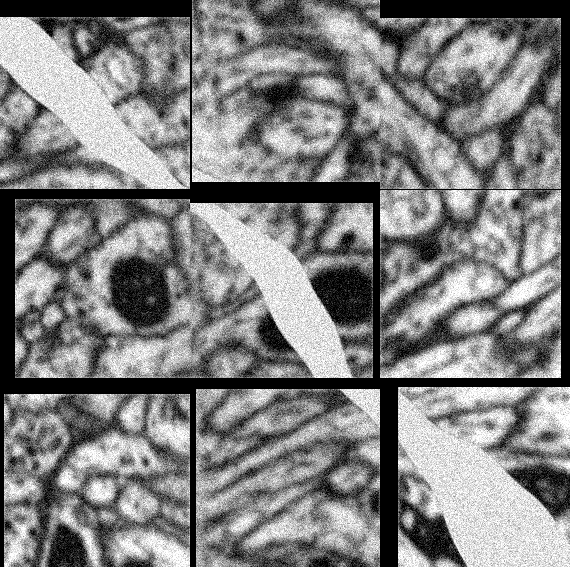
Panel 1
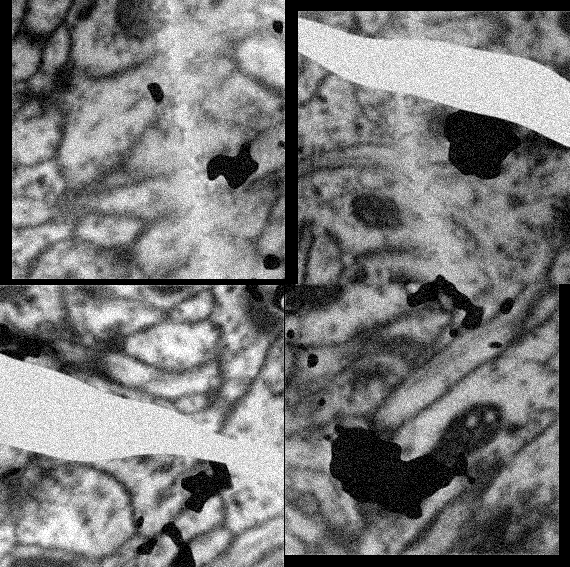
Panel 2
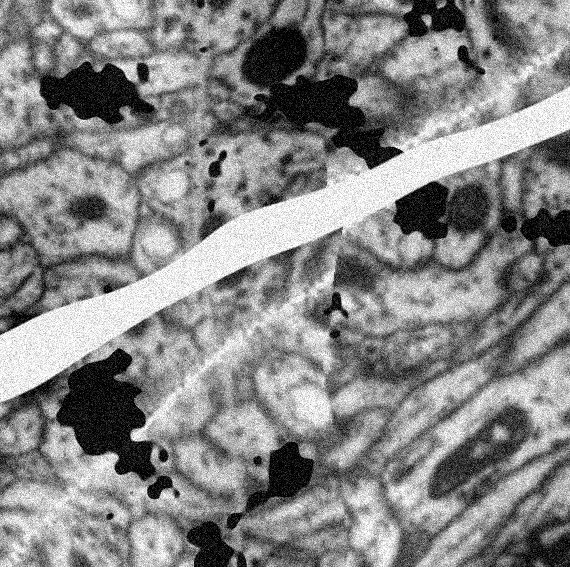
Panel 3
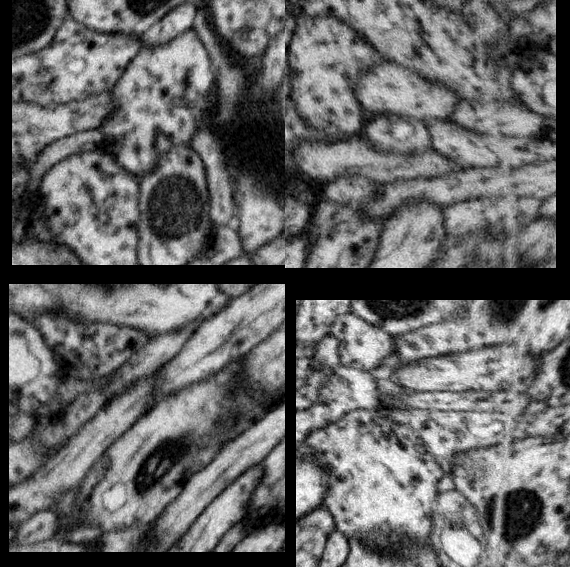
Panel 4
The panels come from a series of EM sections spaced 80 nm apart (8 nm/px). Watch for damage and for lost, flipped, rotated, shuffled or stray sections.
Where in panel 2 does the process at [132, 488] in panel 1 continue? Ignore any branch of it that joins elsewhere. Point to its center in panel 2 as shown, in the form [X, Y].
[174, 241]

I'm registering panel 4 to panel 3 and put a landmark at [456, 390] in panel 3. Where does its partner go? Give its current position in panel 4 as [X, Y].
[151, 387]

